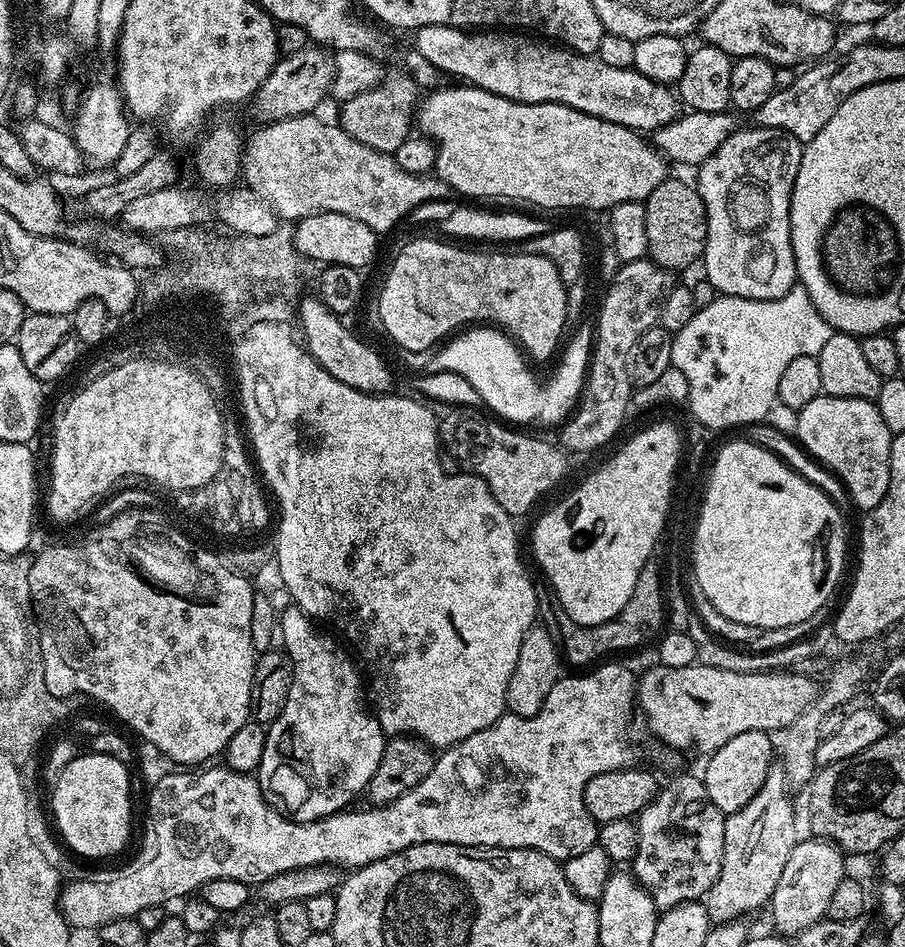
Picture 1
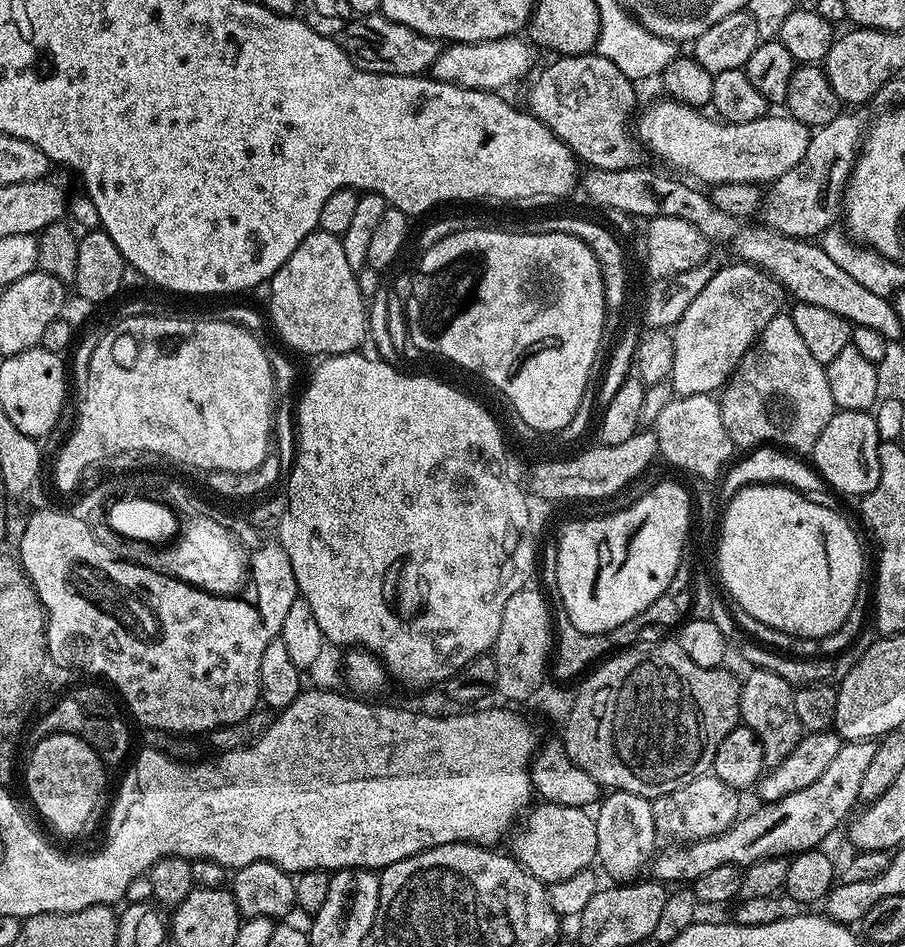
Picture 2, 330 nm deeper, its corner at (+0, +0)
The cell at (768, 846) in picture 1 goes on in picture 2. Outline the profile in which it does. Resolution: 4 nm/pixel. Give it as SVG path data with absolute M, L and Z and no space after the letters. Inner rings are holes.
M761 668L749 671L749 673L748 677L743 677L740 685L740 719L743 727L754 730L754 734L762 742L765 765L780 764L782 758L786 758L786 754L790 754L790 750L794 750L794 746L798 746L802 735L798 713L794 711L793 685L787 684L782 678L778 678L778 674L770 674Z

